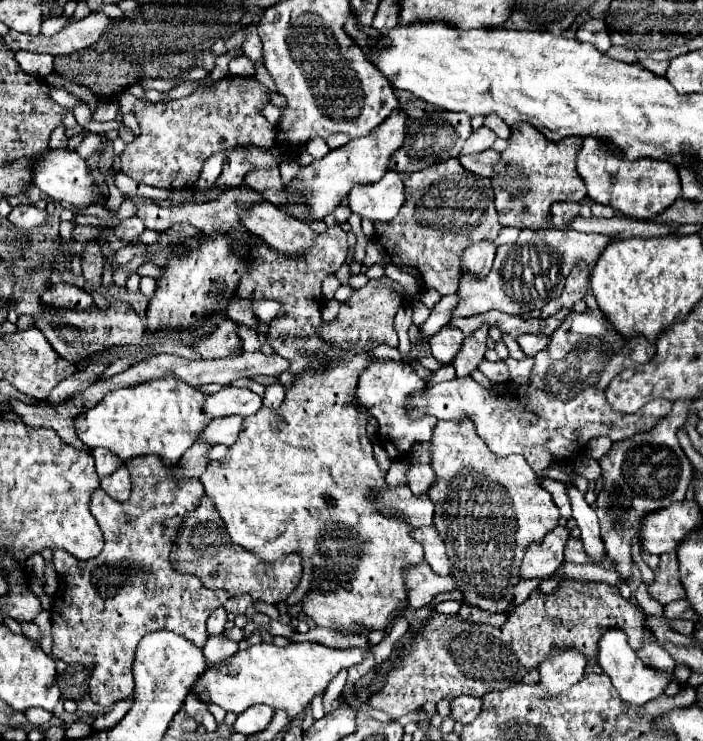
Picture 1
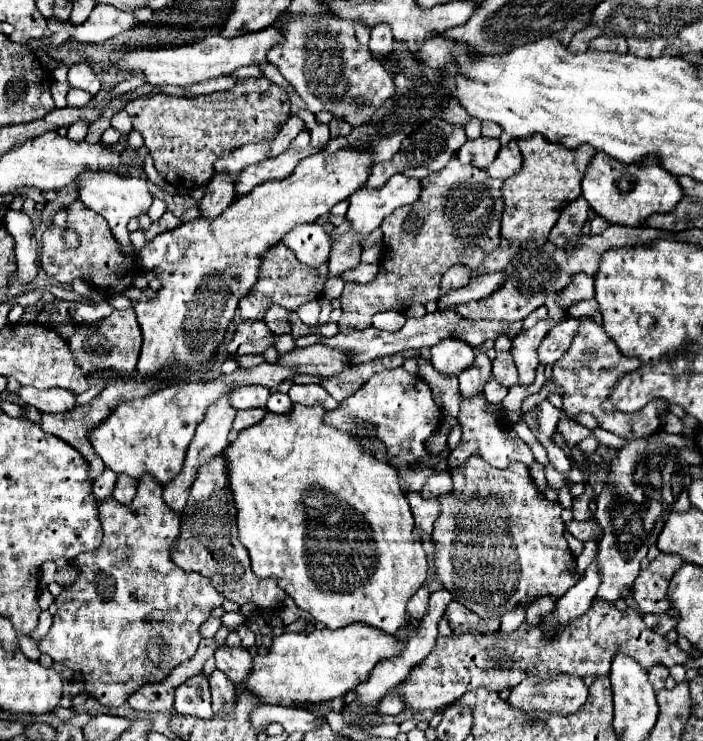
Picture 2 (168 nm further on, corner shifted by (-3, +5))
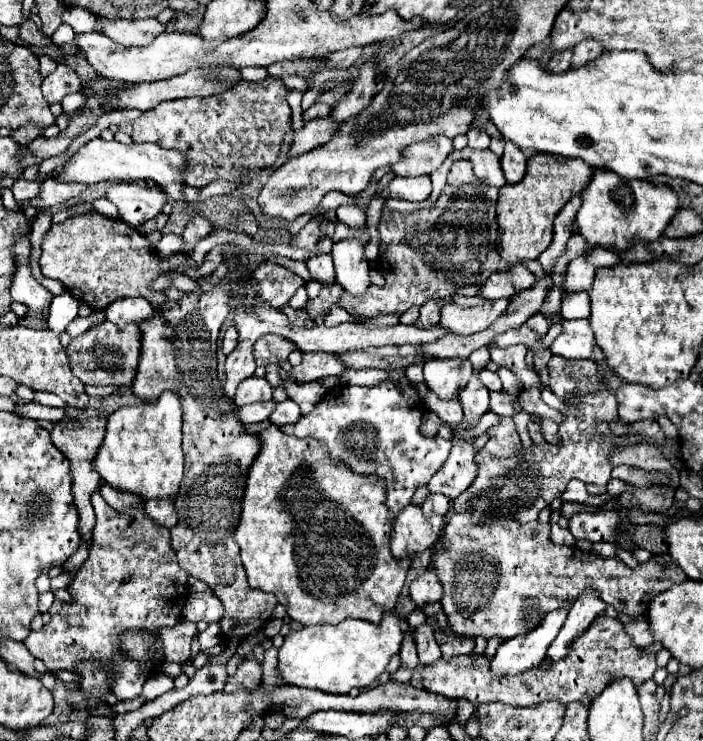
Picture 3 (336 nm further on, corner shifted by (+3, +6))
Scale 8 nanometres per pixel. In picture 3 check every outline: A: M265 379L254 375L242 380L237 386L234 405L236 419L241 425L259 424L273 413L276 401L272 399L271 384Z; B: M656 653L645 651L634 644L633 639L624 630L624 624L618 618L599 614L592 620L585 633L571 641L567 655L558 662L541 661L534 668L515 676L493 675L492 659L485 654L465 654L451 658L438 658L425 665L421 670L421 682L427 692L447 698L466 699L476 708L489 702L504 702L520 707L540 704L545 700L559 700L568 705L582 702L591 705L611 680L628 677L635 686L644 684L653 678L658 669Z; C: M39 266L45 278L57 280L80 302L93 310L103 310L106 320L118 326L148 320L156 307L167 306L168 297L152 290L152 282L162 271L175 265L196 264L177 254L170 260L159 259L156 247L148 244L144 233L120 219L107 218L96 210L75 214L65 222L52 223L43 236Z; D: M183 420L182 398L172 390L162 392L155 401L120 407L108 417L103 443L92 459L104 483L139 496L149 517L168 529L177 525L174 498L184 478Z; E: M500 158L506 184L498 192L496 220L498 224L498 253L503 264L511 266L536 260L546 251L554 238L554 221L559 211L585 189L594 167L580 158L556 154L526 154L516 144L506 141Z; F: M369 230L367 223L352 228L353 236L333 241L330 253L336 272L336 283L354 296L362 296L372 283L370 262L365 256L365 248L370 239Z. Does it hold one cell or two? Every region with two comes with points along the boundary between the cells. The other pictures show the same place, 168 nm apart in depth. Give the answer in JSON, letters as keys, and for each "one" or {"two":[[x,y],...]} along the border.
{"A":{"two":[[272,399],[255,401],[236,407]]},"B":"one","C":{"two":[[154,308],[144,297],[127,296],[116,299],[104,311]]},"D":{"two":[[173,499],[171,497],[152,497],[144,500]]},"E":{"two":[[528,156],[522,178],[514,183],[506,183]]},"F":"one"}

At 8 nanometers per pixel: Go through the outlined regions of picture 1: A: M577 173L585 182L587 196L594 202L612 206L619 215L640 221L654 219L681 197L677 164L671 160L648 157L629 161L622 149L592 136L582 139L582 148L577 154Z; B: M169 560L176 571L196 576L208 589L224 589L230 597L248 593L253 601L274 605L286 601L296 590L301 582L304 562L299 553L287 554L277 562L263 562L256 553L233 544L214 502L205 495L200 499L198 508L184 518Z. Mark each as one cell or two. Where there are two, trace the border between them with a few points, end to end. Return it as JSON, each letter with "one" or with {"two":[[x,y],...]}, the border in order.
{"A":"one","B":"one"}

